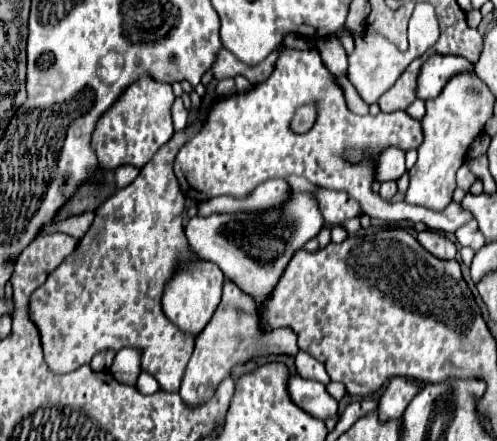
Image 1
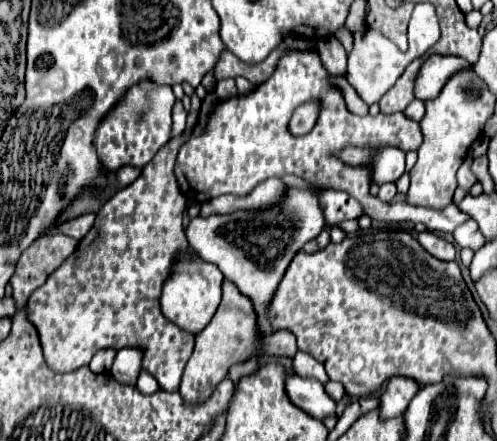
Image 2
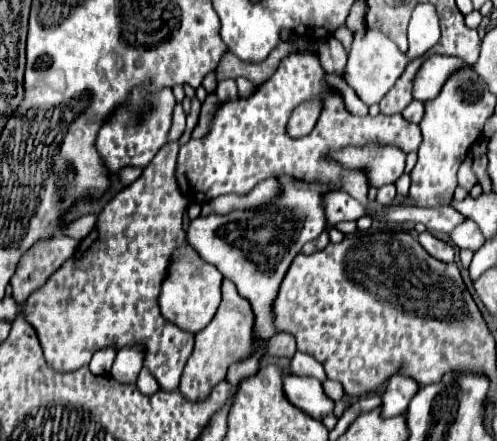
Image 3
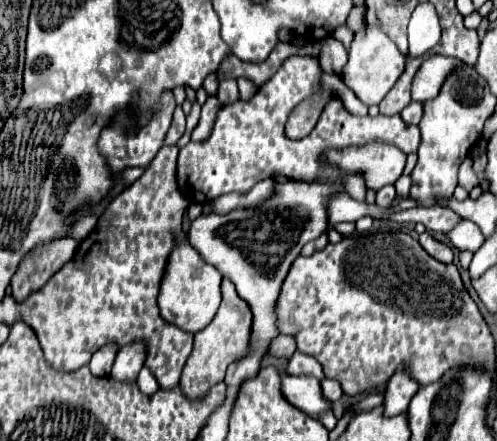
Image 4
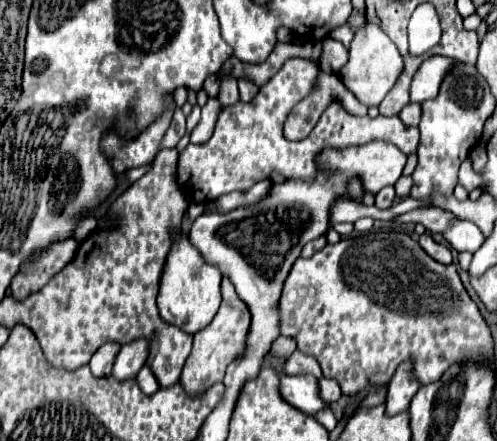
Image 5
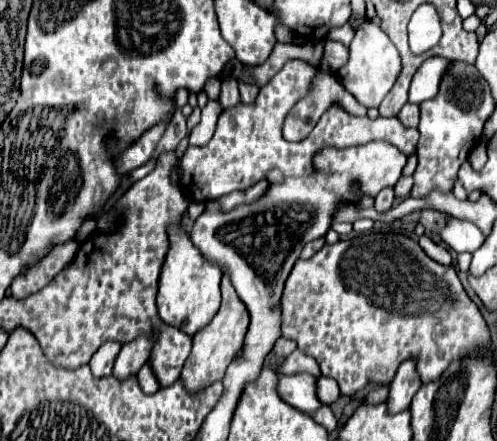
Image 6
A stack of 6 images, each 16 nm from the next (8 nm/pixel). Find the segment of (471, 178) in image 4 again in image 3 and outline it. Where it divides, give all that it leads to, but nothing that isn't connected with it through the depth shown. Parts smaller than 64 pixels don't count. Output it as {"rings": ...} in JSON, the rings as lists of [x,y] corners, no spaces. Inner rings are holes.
{"rings":[[[466,157],[460,165],[457,172],[457,181],[458,184],[460,184],[462,188],[466,188],[468,192],[472,190],[474,184],[478,184],[478,178],[474,176],[474,172],[471,172],[469,168],[469,157]]]}

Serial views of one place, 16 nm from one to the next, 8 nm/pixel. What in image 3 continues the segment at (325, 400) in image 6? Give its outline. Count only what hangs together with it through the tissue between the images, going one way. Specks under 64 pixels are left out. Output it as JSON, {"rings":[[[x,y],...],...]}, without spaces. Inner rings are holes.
{"rings":[[[324,380],[322,382],[322,388],[324,388],[324,394],[330,398],[330,400],[340,400],[344,396],[344,390],[342,390],[342,384],[338,384],[336,380]]]}

